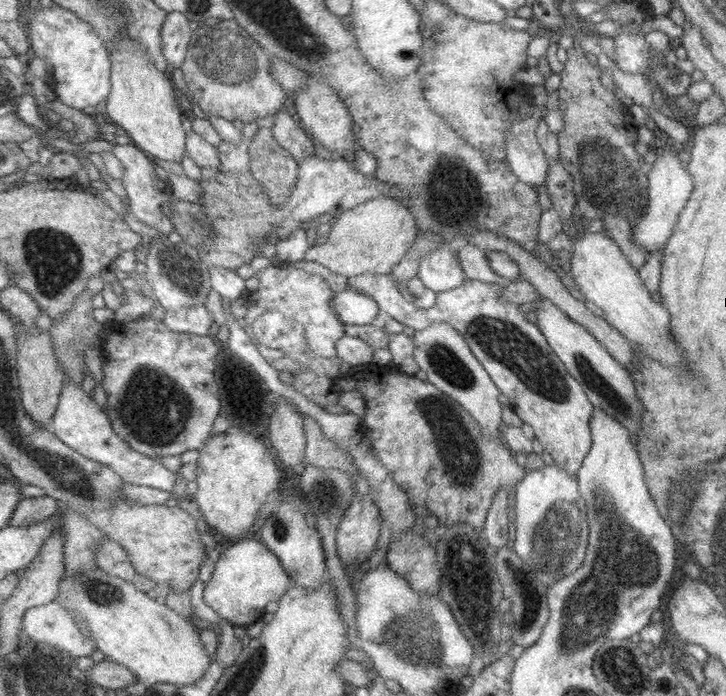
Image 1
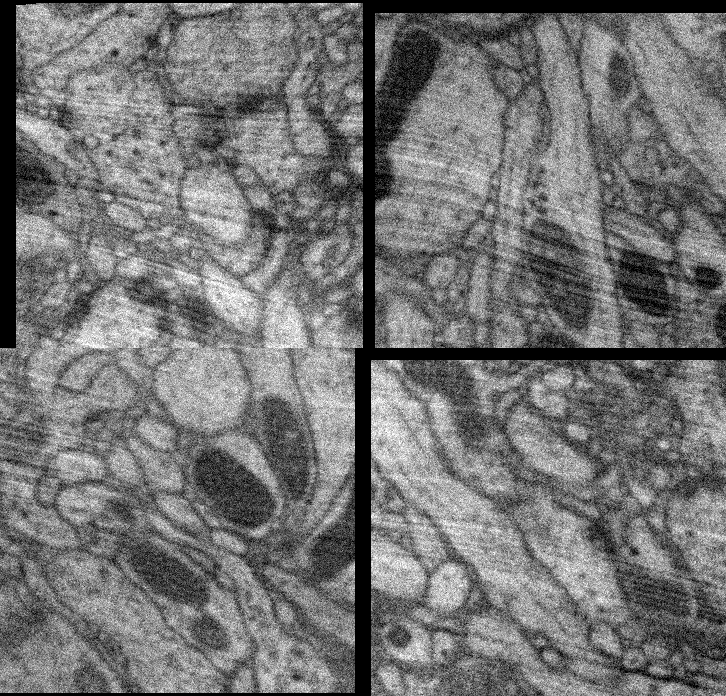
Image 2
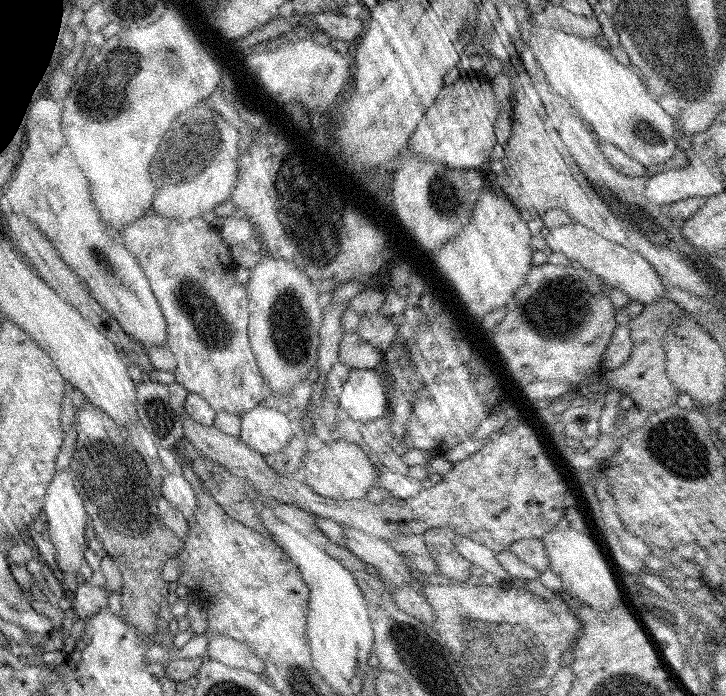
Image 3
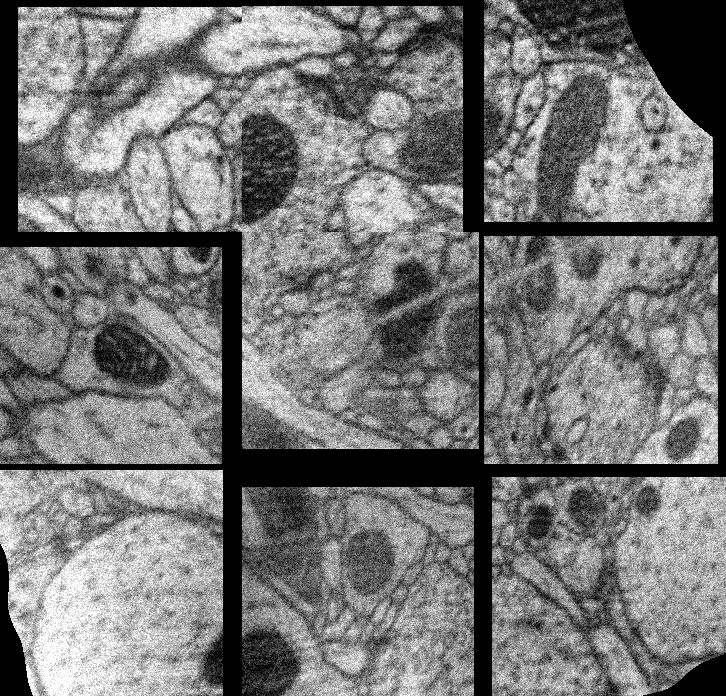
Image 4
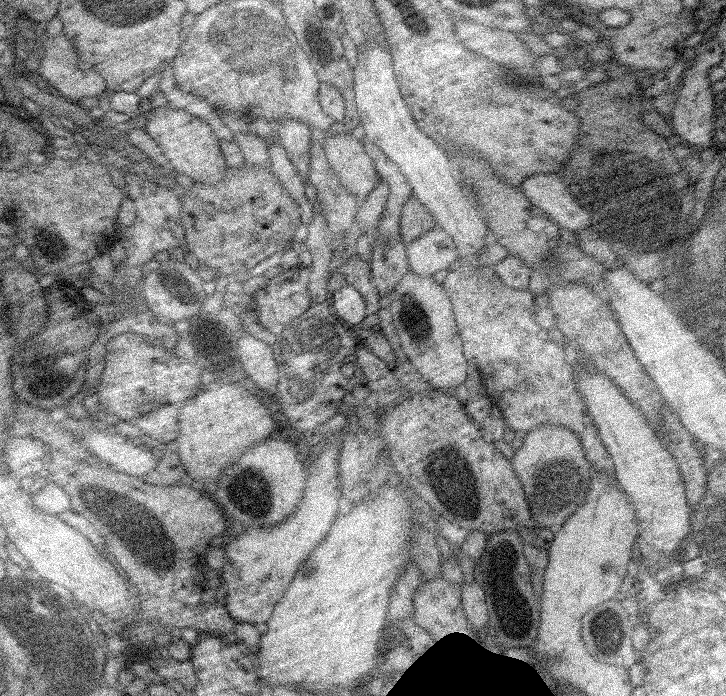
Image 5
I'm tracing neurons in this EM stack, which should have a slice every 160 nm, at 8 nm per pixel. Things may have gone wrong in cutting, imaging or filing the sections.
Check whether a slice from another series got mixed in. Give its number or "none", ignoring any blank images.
4

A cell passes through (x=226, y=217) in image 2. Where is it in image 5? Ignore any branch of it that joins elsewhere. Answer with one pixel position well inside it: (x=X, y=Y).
(x=193, y=148)

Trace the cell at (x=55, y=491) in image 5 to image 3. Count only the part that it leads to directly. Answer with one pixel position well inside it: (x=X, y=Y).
(x=702, y=177)

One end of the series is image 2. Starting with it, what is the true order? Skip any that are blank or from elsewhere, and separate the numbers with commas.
2, 5, 3, 1

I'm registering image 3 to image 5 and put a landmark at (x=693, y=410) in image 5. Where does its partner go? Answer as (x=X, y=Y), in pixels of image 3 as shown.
(x=13, y=260)

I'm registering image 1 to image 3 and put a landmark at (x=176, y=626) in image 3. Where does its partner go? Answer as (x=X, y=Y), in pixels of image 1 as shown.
(x=560, y=49)

